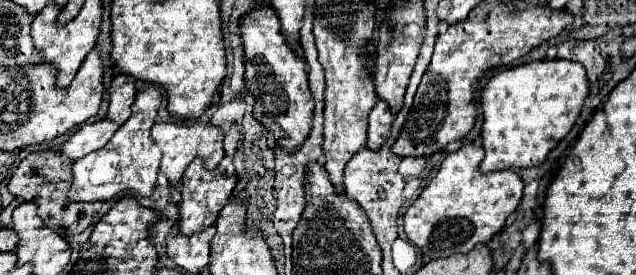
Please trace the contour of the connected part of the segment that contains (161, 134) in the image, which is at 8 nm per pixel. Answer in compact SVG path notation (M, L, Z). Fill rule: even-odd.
M158 121L152 127L152 139L160 145L162 149L162 165L160 165L160 175L164 175L170 183L178 183L180 177L184 175L186 167L192 163L192 159L200 157L204 161L206 169L216 169L220 165L220 161L224 159L224 133L220 127L214 127L210 123L194 123L190 127L184 125L174 125L174 123L164 123Z

